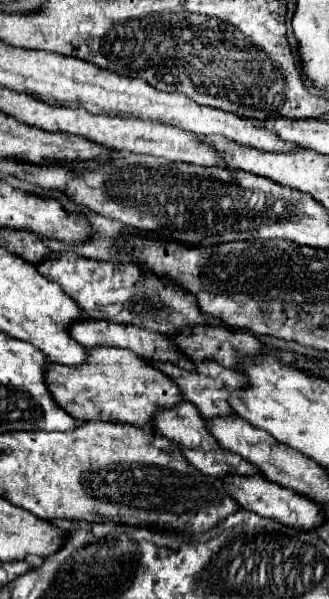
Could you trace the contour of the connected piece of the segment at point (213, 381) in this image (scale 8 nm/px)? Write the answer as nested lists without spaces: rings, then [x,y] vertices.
[[[217,362],[197,364],[191,372],[181,370],[179,376],[173,376],[173,380],[179,384],[189,402],[199,406],[201,412],[211,412],[201,414],[205,420],[217,416],[233,416],[229,394],[247,388],[247,378],[243,376],[243,372],[223,368]]]

